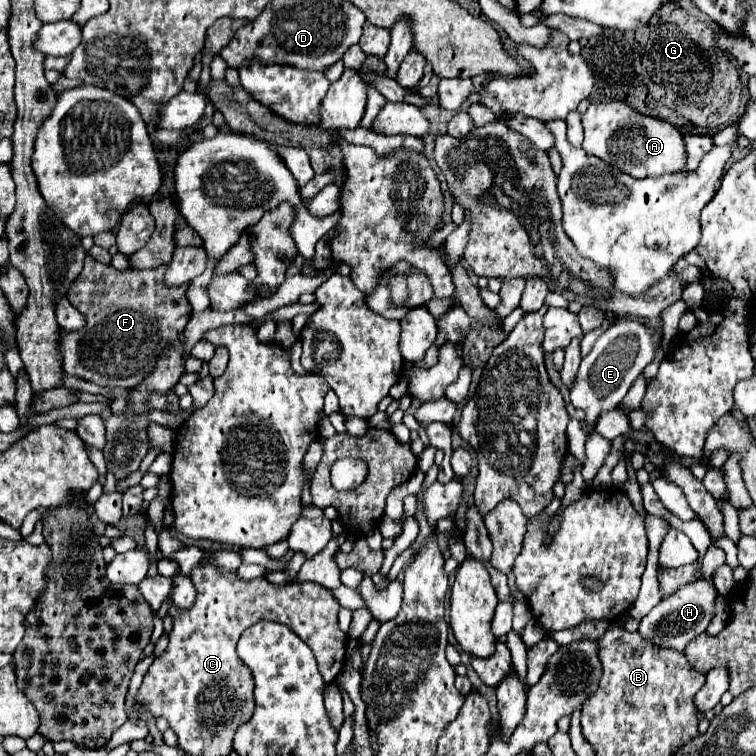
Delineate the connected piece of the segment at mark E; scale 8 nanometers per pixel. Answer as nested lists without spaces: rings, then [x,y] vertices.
[[[621,318],[599,336],[591,352],[581,360],[577,380],[571,388],[571,404],[585,412],[583,422],[595,426],[601,412],[615,410],[625,398],[631,384],[641,376],[645,366],[655,360],[655,350],[661,344],[661,334],[643,322]]]

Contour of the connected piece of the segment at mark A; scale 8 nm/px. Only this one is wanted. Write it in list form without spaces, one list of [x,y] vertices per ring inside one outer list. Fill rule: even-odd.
[[[625,102],[591,104],[583,114],[583,128],[585,128],[583,150],[609,162],[611,166],[621,168],[623,174],[629,174],[631,178],[649,178],[667,172],[683,172],[685,166],[683,134],[663,120],[647,118],[635,112]]]

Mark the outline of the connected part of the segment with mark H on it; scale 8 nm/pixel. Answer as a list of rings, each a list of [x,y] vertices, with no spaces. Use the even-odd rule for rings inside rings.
[[[699,580],[695,584],[681,586],[673,596],[661,600],[643,620],[639,626],[639,634],[649,638],[649,642],[657,642],[657,646],[673,646],[675,650],[685,650],[687,644],[697,638],[701,632],[707,630],[715,616],[715,600],[717,590],[711,582]]]

